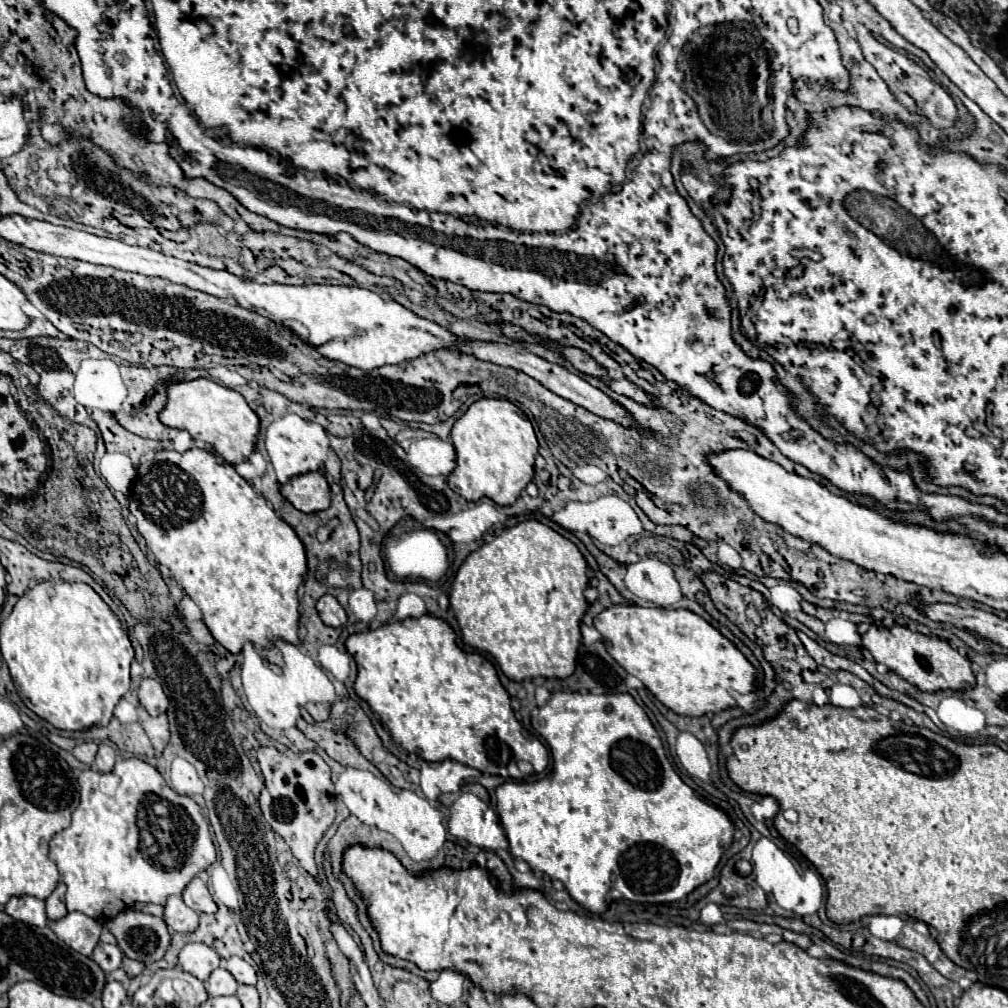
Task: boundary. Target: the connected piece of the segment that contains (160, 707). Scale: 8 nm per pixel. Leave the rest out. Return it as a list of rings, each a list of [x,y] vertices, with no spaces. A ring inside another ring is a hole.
[[[143,679],[141,685],[139,685],[137,695],[139,695],[139,703],[141,703],[153,717],[165,713],[167,705],[169,705],[167,695],[163,693],[163,687],[161,687],[159,681],[155,681],[155,679]]]

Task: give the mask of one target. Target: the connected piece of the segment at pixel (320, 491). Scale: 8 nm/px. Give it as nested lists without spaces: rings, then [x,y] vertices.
[[[317,471],[291,477],[291,481],[281,485],[281,495],[303,513],[323,511],[329,507],[329,501],[331,501],[329,483]]]

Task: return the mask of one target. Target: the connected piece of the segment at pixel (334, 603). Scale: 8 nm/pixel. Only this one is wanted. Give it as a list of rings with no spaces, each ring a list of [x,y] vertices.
[[[323,595],[317,601],[317,611],[319,611],[319,617],[323,619],[323,623],[329,627],[341,627],[347,621],[345,609],[339,605],[339,601],[333,595]]]

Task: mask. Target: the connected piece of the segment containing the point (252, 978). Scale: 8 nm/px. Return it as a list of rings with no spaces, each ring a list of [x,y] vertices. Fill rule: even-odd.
[[[241,957],[227,959],[227,971],[237,979],[237,983],[243,983],[243,985],[255,985],[257,983],[255,969]]]

